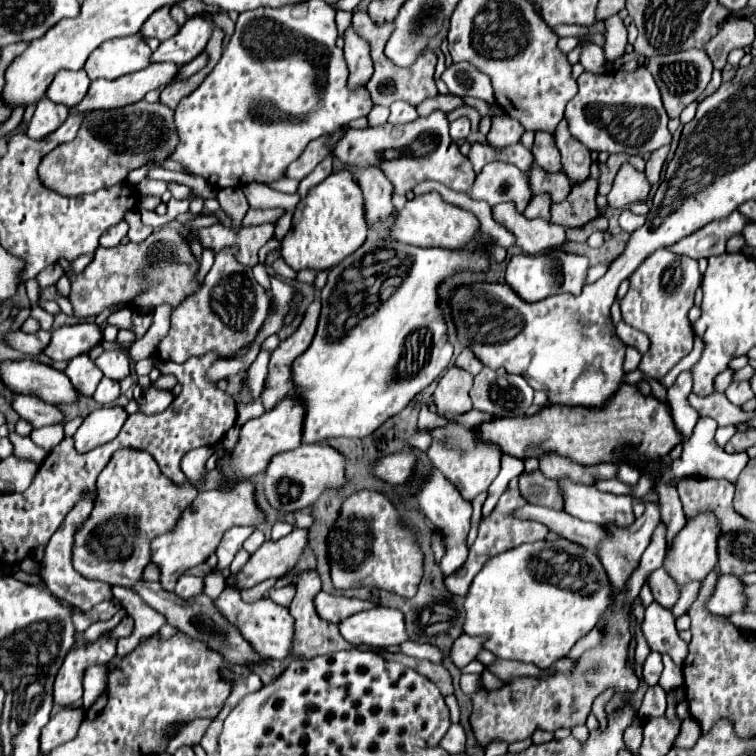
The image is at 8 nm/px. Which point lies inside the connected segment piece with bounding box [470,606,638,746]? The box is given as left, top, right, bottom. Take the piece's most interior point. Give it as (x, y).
(512, 713)

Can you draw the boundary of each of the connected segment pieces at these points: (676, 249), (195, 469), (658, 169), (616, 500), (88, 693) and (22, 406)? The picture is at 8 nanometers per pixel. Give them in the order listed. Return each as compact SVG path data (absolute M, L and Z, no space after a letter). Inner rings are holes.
M734 210L728 218L714 220L710 224L702 226L700 230L692 232L688 238L682 238L680 242L668 246L666 250L672 250L672 254L676 254L676 256L690 256L696 260L724 254L726 242L732 236L740 234L740 230L744 230L744 226L748 226L748 224L752 224L752 222L748 222L748 218L744 218L744 214Z
M202 446L196 450L190 450L184 458L182 458L182 472L188 476L188 480L196 486L202 486L206 482L206 462L208 458L214 454L212 446Z
M662 146L662 148L658 148L658 150L648 158L644 174L646 174L646 178L648 178L650 184L658 184L658 182L660 182L660 174L662 174L662 166L664 166L664 162L666 162L668 150L670 150L670 146Z
M566 480L558 482L564 494L564 510L580 520L596 524L632 526L632 498L626 494L598 492L594 486L578 486Z
M95 665L86 670L83 678L83 708L92 706L96 698L104 692L104 682L108 682L108 665Z
M12 394L12 408L20 414L20 418L28 420L34 428L56 424L62 420L62 412L58 406L40 402L36 396L26 396L26 394Z

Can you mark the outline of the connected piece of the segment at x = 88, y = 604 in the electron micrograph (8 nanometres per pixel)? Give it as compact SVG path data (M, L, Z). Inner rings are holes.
M84 498L82 502L78 502L72 512L64 518L64 522L60 524L60 528L54 532L54 536L50 538L46 550L44 550L44 558L42 558L42 572L40 578L48 584L50 592L54 592L60 598L66 598L70 604L74 604L80 610L90 610L96 604L104 602L104 600L112 600L112 586L100 580L90 580L84 578L80 572L74 570L72 566L72 538L76 534L76 526L80 526L80 522L84 522L84 518L88 518L88 514L92 512L92 500Z

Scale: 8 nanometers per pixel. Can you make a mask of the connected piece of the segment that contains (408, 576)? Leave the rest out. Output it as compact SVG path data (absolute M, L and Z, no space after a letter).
M360 490L344 502L342 514L334 526L334 532L330 534L330 558L332 558L334 586L344 588L344 590L360 588L360 586L376 586L376 588L412 598L422 580L424 556L420 548L414 544L412 534L398 522L398 510L394 508L394 504L384 494L372 492L372 490Z

